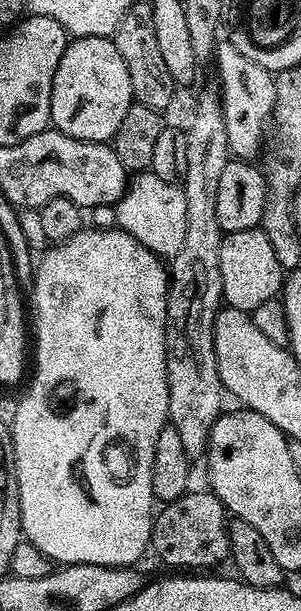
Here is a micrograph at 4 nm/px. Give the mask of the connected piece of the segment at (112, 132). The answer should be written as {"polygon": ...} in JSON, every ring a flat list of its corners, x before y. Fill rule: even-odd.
{"polygon":[[103,35,76,37,58,61,52,82,51,126,82,141,108,143,118,133,122,117,133,105,130,73,115,42]]}

